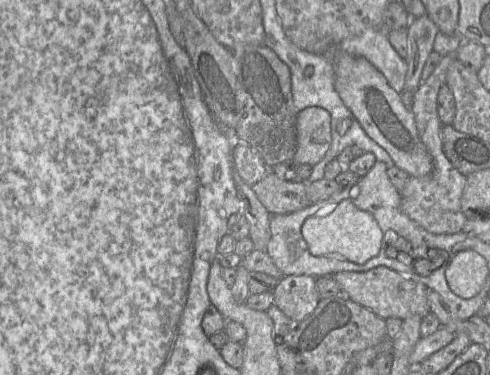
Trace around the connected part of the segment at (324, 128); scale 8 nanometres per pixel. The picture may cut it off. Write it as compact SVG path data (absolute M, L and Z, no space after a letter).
M307 107L296 117L297 148L295 164L315 165L326 155L331 145L331 117L321 107Z

